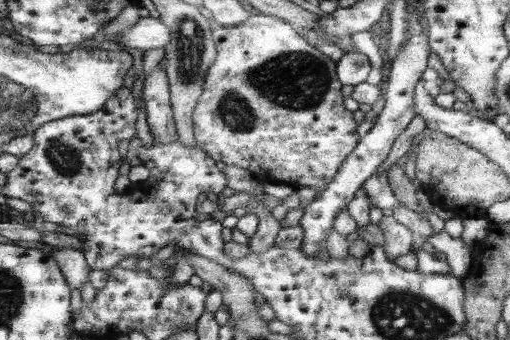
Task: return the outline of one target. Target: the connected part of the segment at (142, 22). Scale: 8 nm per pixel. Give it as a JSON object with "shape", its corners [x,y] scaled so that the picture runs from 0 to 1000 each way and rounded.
{"shape":[[[276,50],[255,82],[237,94],[233,132],[288,153],[290,144],[320,144],[333,129],[335,82],[312,53]]]}

